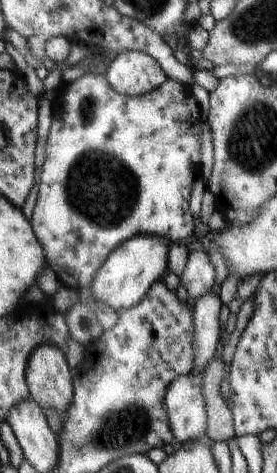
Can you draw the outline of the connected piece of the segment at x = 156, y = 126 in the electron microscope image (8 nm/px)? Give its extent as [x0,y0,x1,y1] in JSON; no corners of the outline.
[30,71,204,291]

